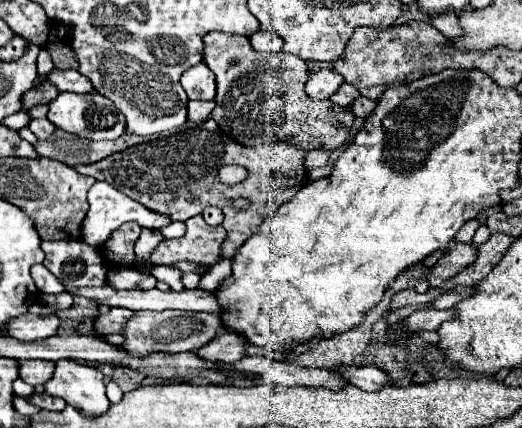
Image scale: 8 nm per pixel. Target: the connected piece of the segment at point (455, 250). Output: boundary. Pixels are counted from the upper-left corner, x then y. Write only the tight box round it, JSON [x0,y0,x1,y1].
[427,241,477,287]

